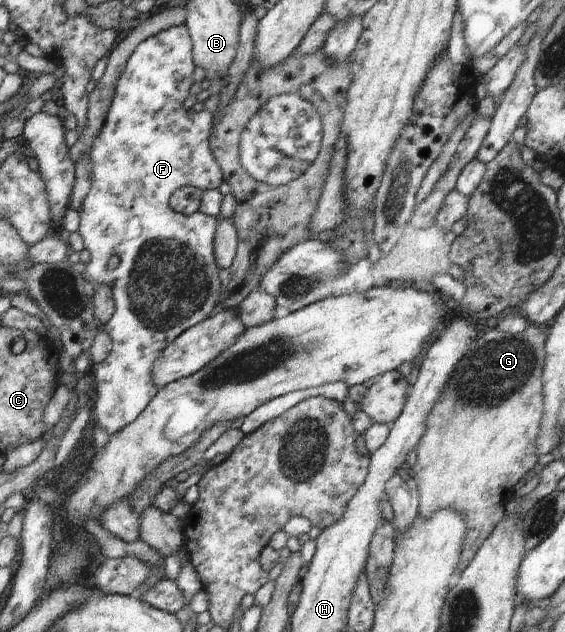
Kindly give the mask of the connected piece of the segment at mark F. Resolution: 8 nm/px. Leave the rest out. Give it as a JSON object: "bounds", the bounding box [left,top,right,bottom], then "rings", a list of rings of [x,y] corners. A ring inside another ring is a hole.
{"bounds":[79,24,223,436],"rings":[[[186,24],[170,27],[152,35],[144,42],[141,42],[134,52],[128,58],[126,66],[116,82],[115,95],[112,99],[112,104],[106,113],[104,124],[98,133],[98,136],[93,140],[91,149],[89,150],[89,159],[91,160],[92,169],[92,184],[88,194],[83,200],[83,205],[80,216],[79,231],[83,238],[85,248],[90,253],[90,260],[82,269],[84,278],[90,286],[92,284],[106,285],[110,288],[113,294],[113,303],[115,309],[113,315],[109,318],[106,327],[107,333],[111,338],[111,353],[102,364],[93,365],[91,375],[93,378],[93,403],[92,403],[92,417],[90,418],[90,426],[95,426],[98,422],[104,430],[107,430],[109,436],[130,424],[156,396],[156,393],[161,389],[155,384],[152,374],[152,365],[157,361],[163,348],[170,344],[176,337],[179,337],[184,331],[187,331],[196,323],[202,322],[210,318],[215,312],[217,305],[217,298],[222,292],[223,286],[218,278],[220,268],[215,261],[215,234],[217,227],[217,220],[204,214],[182,215],[170,208],[169,198],[183,186],[193,186],[207,191],[208,189],[218,189],[223,181],[223,174],[221,166],[212,154],[209,145],[209,131],[213,126],[212,120],[208,119],[210,108],[208,107],[203,114],[192,115],[191,110],[184,108],[184,100],[190,94],[190,86],[194,83],[192,76],[196,70],[195,62],[193,61],[193,44],[192,39]]]}

